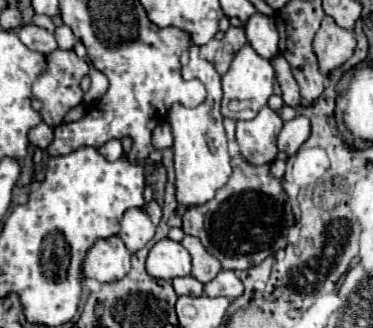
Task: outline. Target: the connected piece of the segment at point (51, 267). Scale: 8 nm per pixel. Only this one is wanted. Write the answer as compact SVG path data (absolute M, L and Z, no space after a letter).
M53 231L49 235L45 235L39 245L39 253L41 253L39 265L45 277L49 277L51 281L57 281L57 287L63 287L65 283L69 283L69 279L73 279L73 277L67 277L71 247L65 241L65 235L61 231Z

